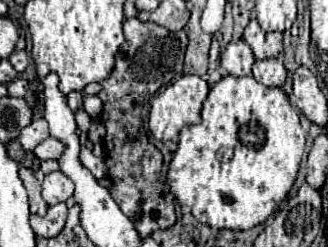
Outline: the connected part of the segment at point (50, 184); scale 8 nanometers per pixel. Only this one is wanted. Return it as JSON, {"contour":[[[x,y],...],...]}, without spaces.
{"contour":[[[61,171],[45,175],[45,181],[41,187],[43,187],[43,199],[49,207],[57,205],[61,201],[67,201],[73,195],[71,179],[67,175],[63,175]]]}

